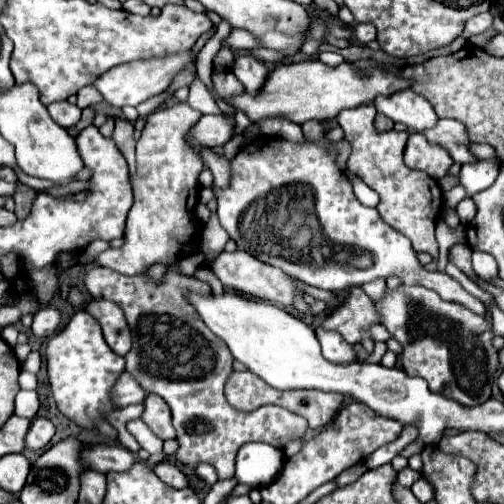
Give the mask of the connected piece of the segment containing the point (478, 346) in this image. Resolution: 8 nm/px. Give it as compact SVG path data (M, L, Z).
M404 284L398 290L386 290L384 298L376 302L376 308L378 314L382 316L382 324L404 346L404 352L398 358L398 362L406 370L406 374L424 378L428 386L432 386L432 390L442 392L448 398L454 398L458 402L464 402L466 406L476 406L490 398L492 384L498 370L498 350L492 346L494 332L488 318L470 312L462 304L446 302L428 288L404 286Z

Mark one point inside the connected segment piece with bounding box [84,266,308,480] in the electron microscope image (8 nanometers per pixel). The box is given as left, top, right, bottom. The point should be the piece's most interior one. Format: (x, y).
(174, 355)

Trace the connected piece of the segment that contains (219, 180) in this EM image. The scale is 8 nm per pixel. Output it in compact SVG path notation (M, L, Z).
M196 146L196 148L200 150L200 156L202 156L204 164L214 174L214 186L218 186L218 188L228 186L228 182L230 182L230 162L210 148L204 148L204 146Z

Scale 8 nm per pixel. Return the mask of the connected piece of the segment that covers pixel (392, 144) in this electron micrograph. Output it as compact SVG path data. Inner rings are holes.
M372 104L360 106L354 110L340 112L340 128L344 130L344 138L350 142L350 158L348 170L356 174L364 184L378 192L380 204L378 212L392 228L402 232L412 240L416 252L428 252L434 260L438 258L438 242L434 238L436 220L442 212L444 198L438 180L424 172L410 170L402 160L402 150L408 140L408 132L380 132L374 128L376 108Z

